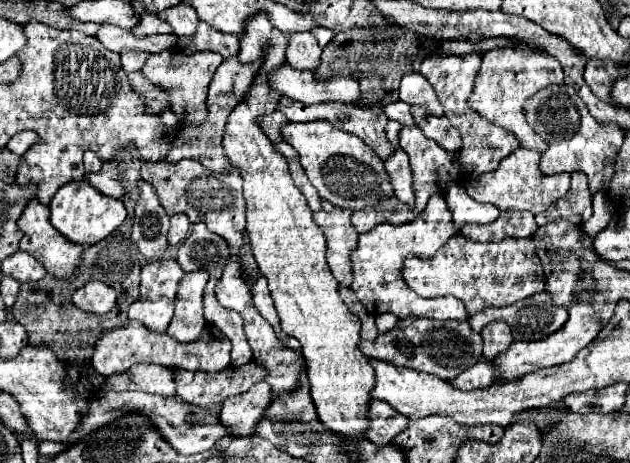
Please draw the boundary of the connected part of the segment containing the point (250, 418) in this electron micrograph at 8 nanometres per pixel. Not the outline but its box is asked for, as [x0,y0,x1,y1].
[219,382,271,436]

